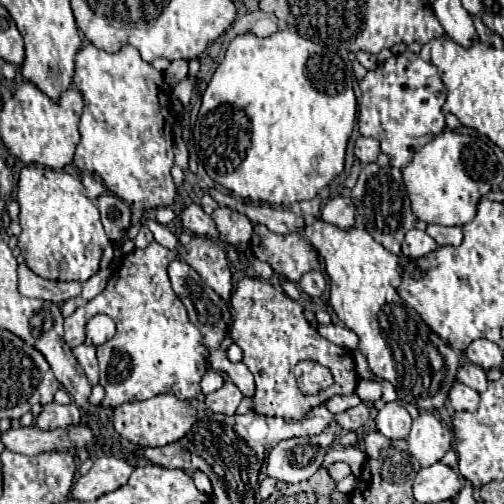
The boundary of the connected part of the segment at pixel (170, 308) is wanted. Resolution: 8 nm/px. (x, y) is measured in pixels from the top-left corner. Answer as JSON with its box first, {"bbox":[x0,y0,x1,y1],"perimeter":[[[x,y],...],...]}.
{"bbox":[64,242,208,408],"perimeter":[[[158,242],[148,244],[144,250],[136,248],[120,260],[104,292],[64,319],[64,340],[70,348],[84,342],[85,326],[92,316],[107,314],[116,322],[114,338],[96,346],[100,384],[106,390],[106,398],[102,400],[104,408],[148,400],[164,392],[182,400],[192,400],[200,392],[208,348],[202,344],[200,330],[188,320],[184,304],[176,292],[172,292],[172,284],[166,274],[172,260],[176,260],[176,252],[160,246]]]}

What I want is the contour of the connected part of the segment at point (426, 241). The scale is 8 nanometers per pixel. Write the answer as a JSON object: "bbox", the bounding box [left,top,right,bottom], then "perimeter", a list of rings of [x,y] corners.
{"bbox":[402,228,438,258],"perimeter":[[[416,228],[412,232],[408,232],[408,236],[404,236],[404,240],[402,240],[402,252],[404,252],[404,256],[410,256],[410,258],[424,256],[436,248],[438,248],[438,244],[426,232],[416,230]]]}

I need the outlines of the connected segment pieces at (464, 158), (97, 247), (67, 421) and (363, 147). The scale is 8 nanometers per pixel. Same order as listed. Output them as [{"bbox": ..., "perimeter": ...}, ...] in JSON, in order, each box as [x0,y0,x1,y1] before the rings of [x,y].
[{"bbox":[402,128,502,226],"perimeter":[[[446,128],[414,154],[402,168],[402,178],[418,220],[440,226],[464,226],[474,218],[478,200],[502,182],[502,168],[492,144],[484,138]]]},{"bbox":[16,164,110,282],"perimeter":[[[36,164],[24,166],[17,182],[16,200],[20,204],[20,226],[22,226],[22,234],[18,236],[18,248],[26,258],[26,266],[34,274],[46,280],[86,282],[90,276],[98,272],[102,250],[110,240],[104,234],[96,204],[84,196],[84,186],[80,178],[46,166]]]},{"bbox":[36,402,80,430],"perimeter":[[[70,402],[70,404],[46,404],[40,416],[36,418],[36,424],[40,430],[56,430],[56,428],[70,428],[72,424],[80,422],[80,408]]]},{"bbox":[354,136,380,164],"perimeter":[[[360,136],[360,138],[356,140],[354,154],[356,154],[356,158],[358,158],[362,164],[376,162],[376,158],[378,158],[378,154],[380,154],[380,144],[378,144],[374,138],[364,138],[364,136]]]}]

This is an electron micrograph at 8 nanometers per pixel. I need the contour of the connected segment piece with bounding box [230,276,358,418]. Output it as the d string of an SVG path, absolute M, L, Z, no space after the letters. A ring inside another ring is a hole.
M240 278L230 298L230 306L234 312L234 324L230 336L234 344L238 344L244 352L244 364L250 368L256 380L254 392L254 412L264 416L282 416L282 418L302 418L310 408L324 404L328 398L336 394L352 394L358 376L354 370L352 352L332 344L330 340L322 338L318 330L314 330L302 306L288 298L278 286L258 280L258 278ZM300 360L316 360L324 364L334 378L332 388L318 392L316 396L304 396L296 384L294 366Z

